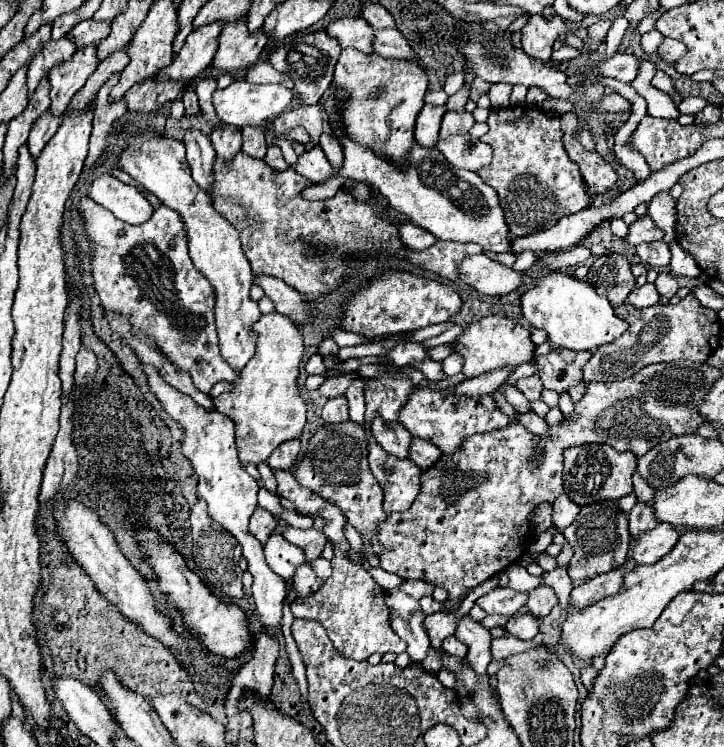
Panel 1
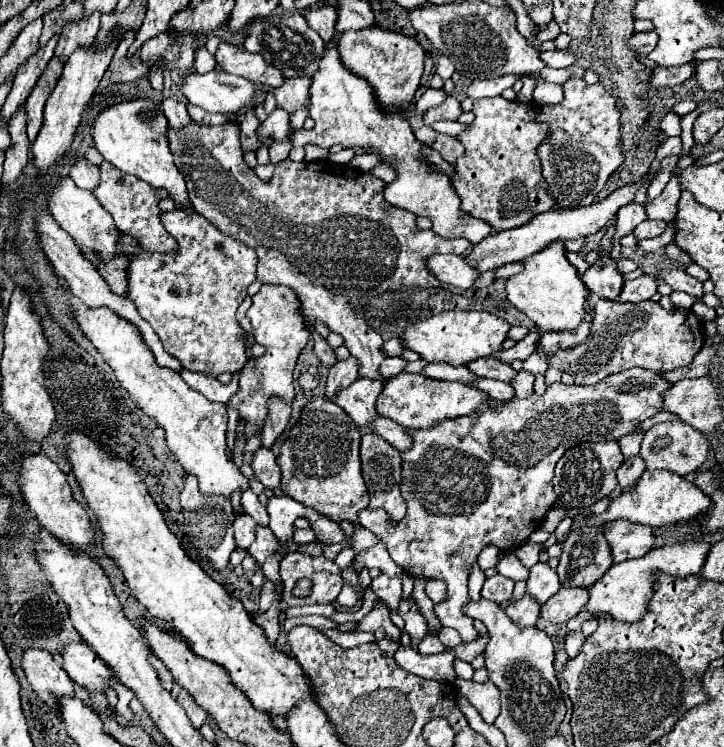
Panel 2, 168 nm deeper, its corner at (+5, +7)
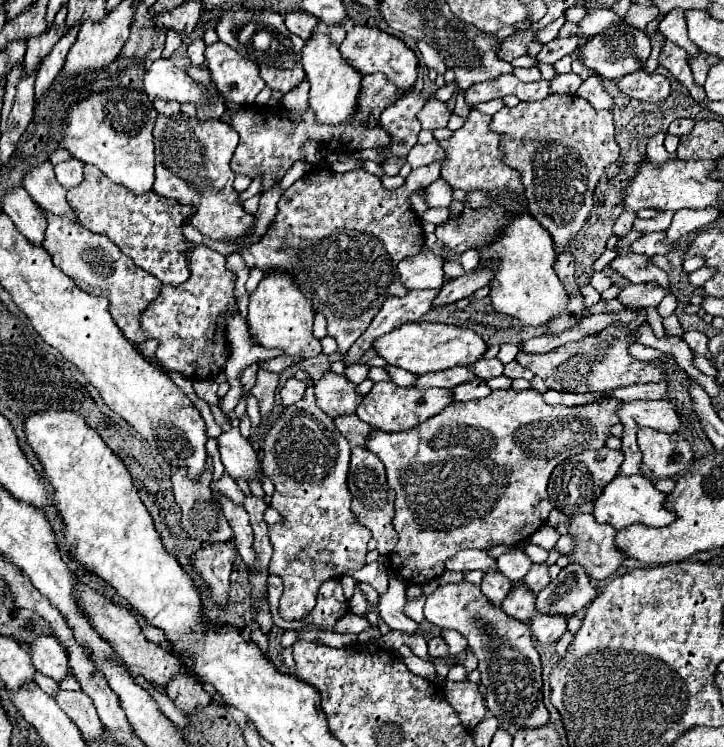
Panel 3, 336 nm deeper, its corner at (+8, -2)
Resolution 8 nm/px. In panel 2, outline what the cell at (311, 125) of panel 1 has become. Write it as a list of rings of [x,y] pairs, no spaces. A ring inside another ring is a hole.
[[[298,77],[298,79],[284,79],[284,83],[274,89],[278,107],[286,109],[288,113],[294,113],[298,109],[308,109],[310,107],[310,79],[308,77]]]

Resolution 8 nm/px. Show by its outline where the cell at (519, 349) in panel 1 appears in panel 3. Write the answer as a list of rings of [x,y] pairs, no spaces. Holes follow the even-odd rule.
[[[407,322],[391,330],[387,336],[381,336],[379,340],[375,340],[373,346],[377,354],[383,356],[391,366],[399,366],[413,374],[439,372],[455,366],[471,366],[479,358],[483,358],[483,354],[487,352],[485,340],[471,328],[439,324],[439,322],[421,322],[421,324]]]

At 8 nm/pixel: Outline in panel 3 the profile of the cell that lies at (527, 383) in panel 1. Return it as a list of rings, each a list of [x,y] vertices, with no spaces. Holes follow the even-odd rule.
[[[449,368],[445,372],[431,372],[427,376],[419,376],[417,388],[455,388],[469,380],[479,380],[479,376],[475,376],[469,368]]]

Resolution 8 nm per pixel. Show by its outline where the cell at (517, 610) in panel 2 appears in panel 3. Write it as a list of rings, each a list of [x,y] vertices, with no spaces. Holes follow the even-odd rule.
[[[527,586],[523,588],[511,588],[511,596],[507,596],[507,600],[503,600],[501,604],[503,612],[523,624],[531,622],[531,616],[535,614],[535,596],[529,592]]]

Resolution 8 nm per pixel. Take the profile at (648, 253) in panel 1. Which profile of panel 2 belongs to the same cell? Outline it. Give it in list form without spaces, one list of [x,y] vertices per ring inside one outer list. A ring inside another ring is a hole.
[[[670,223],[662,235],[652,237],[652,239],[644,239],[644,241],[638,241],[638,245],[640,245],[640,249],[644,249],[644,251],[656,251],[656,249],[660,249],[660,247],[670,245],[672,239],[674,239],[674,233],[676,233],[676,231],[674,231],[674,225]]]

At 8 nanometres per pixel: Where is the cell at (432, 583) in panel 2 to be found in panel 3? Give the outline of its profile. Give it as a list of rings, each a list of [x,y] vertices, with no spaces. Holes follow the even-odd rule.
[[[447,584],[439,586],[435,592],[425,596],[425,618],[439,628],[453,628],[461,632],[469,640],[469,648],[475,652],[481,670],[481,684],[487,686],[487,708],[499,720],[507,722],[511,730],[533,730],[541,728],[549,722],[549,712],[543,704],[543,680],[541,680],[541,658],[531,640],[531,630],[527,624],[519,624],[519,620],[511,620],[501,608],[491,608],[491,602],[483,596],[483,592],[469,584]]]

